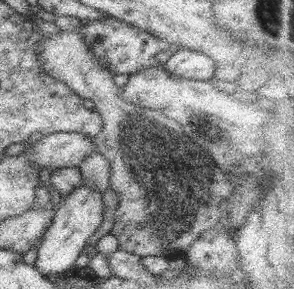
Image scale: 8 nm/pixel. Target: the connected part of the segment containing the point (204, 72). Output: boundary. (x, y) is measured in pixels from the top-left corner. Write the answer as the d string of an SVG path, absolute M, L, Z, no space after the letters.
M182 49L172 55L164 67L168 73L176 77L198 81L212 79L216 69L214 60L210 56L188 49Z

